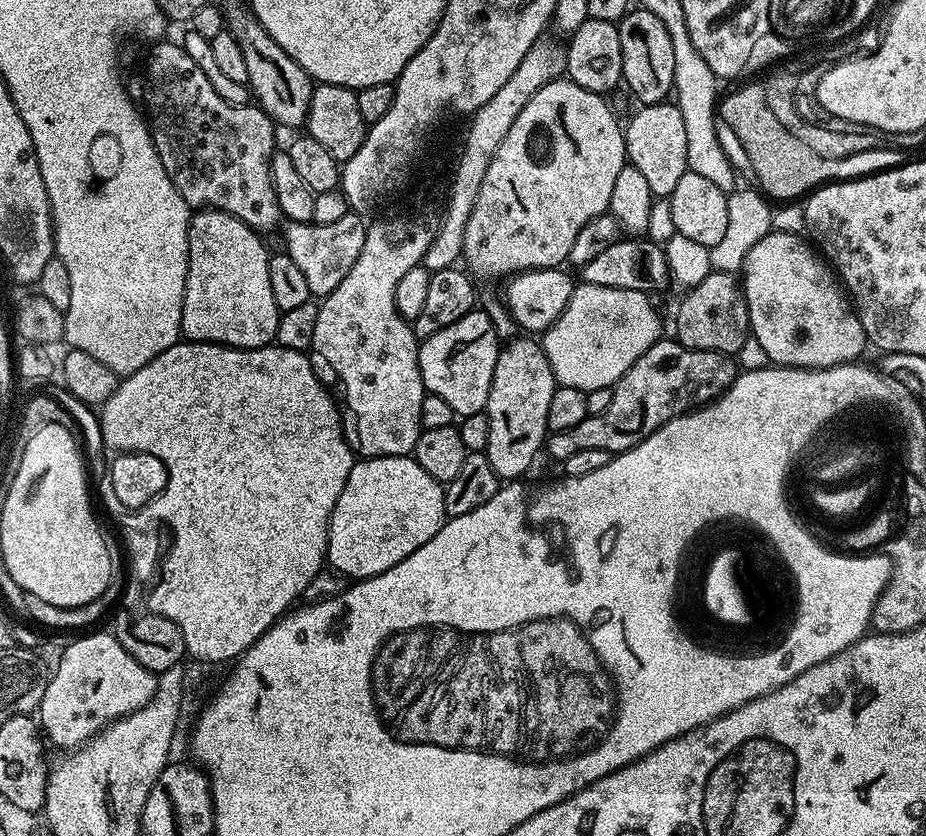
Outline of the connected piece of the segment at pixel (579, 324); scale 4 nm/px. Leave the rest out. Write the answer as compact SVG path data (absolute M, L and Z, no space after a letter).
M583 282L577 283L573 287L570 300L566 302L566 308L562 310L558 320L542 334L544 353L550 362L557 385L574 386L574 390L582 390L588 393L590 390L602 390L617 384L622 378L622 374L626 374L626 370L630 370L630 366L634 366L634 362L638 362L638 358L642 358L642 354L646 354L646 350L650 350L650 346L654 346L657 340L661 339L660 316L656 313L655 306L652 305L652 299L653 297L649 293L639 292L638 290L614 290L614 286L590 286Z

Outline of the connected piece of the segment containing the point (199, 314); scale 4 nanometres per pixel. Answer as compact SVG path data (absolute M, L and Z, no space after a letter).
M206 208L197 211L188 222L188 277L184 287L182 302L182 322L180 331L183 339L198 344L222 344L225 348L262 348L271 345L277 339L276 331L282 313L281 306L276 305L276 292L272 289L272 268L268 265L268 248L263 244L261 233L256 232L246 222L234 218L234 214L226 214L217 208Z

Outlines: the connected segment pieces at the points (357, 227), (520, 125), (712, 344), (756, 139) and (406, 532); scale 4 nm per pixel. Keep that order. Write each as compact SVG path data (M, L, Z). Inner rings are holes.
M349 210L346 218L338 222L314 224L287 221L284 228L284 244L288 247L288 256L292 264L304 275L304 284L313 292L313 297L323 298L336 289L338 282L350 274L354 262L358 262L358 254L362 254L362 246L368 233L365 221L360 221L357 213Z
M561 78L542 86L542 90L522 106L522 114L514 118L510 134L502 138L502 146L498 146L490 170L486 170L486 178L482 178L478 200L466 224L462 260L477 277L508 278L535 268L561 267L568 259L570 246L574 246L574 238L578 238L578 230L582 230L590 218L608 212L610 194L614 194L614 181L624 169L626 153L624 128L604 100L607 99L601 93L582 90L573 80Z
M710 271L698 286L687 289L683 293L684 301L676 308L676 333L675 339L682 346L693 348L699 352L723 352L737 354L744 348L744 343L749 343L750 329L748 326L748 307L744 297L741 281L731 272Z
M784 70L777 76L772 76L765 82L764 88L760 84L752 84L756 82L748 82L745 88L736 88L728 97L721 99L718 104L718 116L734 130L735 135L742 142L743 149L746 150L747 157L750 160L751 175L756 175L755 183L758 185L759 191L763 193L769 201L772 202L796 202L801 198L807 197L813 190L821 187L822 179L816 174L816 168L821 161L837 160L840 163L840 180L854 180L861 176L870 176L878 172L885 171L889 168L895 168L905 163L906 156L904 152L891 152L890 150L870 150L862 154L846 154L846 138L836 138L830 136L826 138L826 142L820 140L820 156L818 155L818 146L814 146L812 142L802 143L802 130L798 132L798 138L794 138L794 128L796 126L796 116L792 112L790 106L790 94L794 88L794 70Z
M411 455L357 459L350 470L350 478L346 478L346 486L342 486L342 494L338 494L338 502L330 518L327 567L352 582L382 574L390 570L390 566L398 566L402 558L410 558L418 546L426 546L426 542L438 534L445 519L444 488L437 480L430 478L430 474L426 474L426 470L422 470Z

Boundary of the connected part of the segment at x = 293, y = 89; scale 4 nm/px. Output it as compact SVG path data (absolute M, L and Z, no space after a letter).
M247 7L227 9L226 28L242 45L242 54L246 58L246 70L248 71L247 87L257 96L259 107L263 108L277 125L285 124L288 128L305 127L314 81L282 46L270 38L270 34Z

